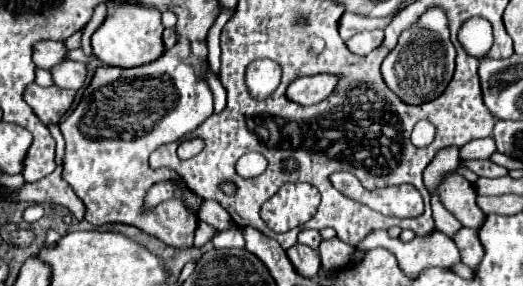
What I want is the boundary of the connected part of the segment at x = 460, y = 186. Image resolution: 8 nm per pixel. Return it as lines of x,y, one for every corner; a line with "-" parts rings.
458,173
444,175
444,179
436,187
436,193
442,205
462,223
462,227
468,227
468,229
482,227
482,221
486,215
476,205
474,185
470,185
462,175

